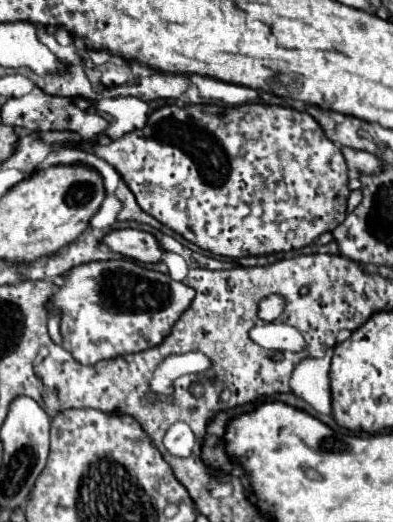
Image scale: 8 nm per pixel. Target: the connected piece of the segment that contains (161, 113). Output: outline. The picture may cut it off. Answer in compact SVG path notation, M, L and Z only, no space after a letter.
M256 102L236 108L170 104L154 110L142 130L108 142L88 140L74 148L92 152L114 166L146 214L218 256L244 258L298 250L312 244L322 232L332 232L346 218L350 190L344 156L308 112L294 108Z

